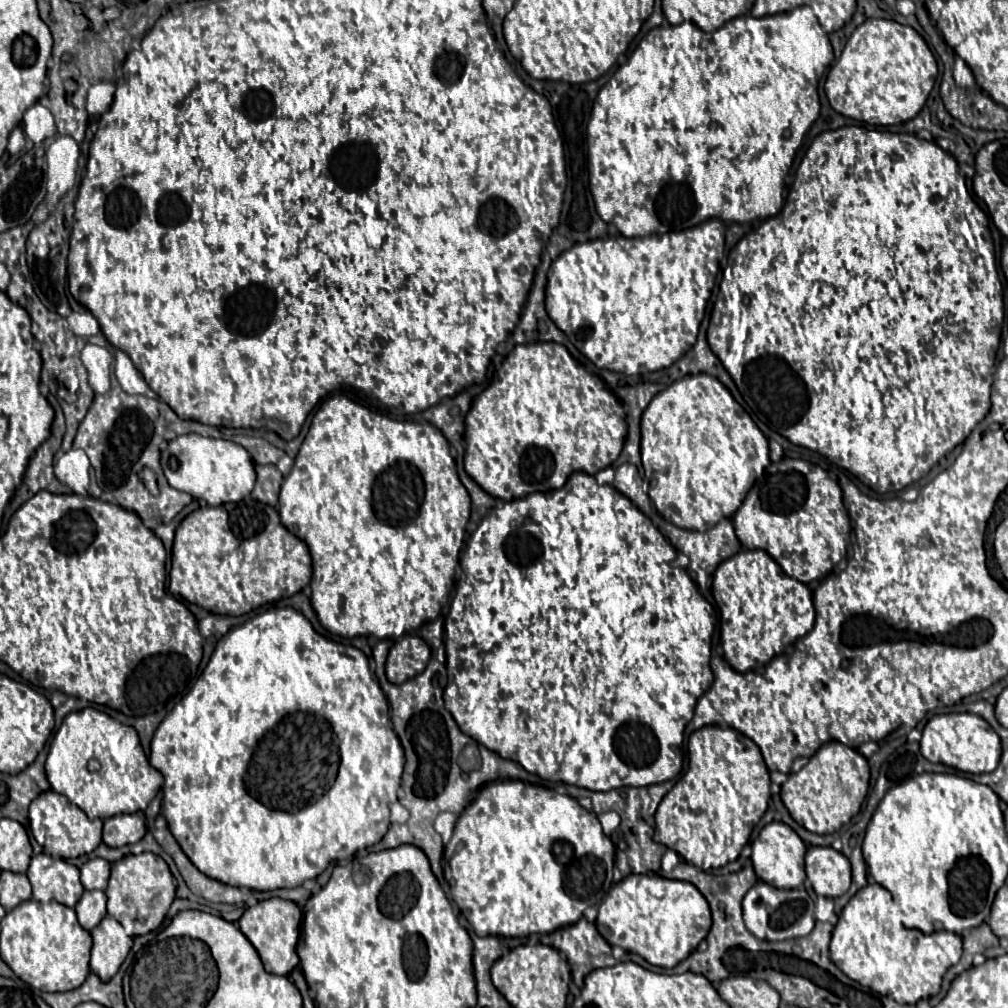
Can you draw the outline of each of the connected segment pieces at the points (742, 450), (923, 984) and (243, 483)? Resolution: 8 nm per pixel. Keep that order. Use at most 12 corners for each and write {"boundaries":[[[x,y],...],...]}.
{"boundaries":[[[685,375],[640,428],[669,523],[733,517],[769,442],[719,379]],[[865,885],[831,935],[849,979],[907,1005],[937,995],[961,937],[899,921]],[[197,433],[171,439],[173,489],[209,506],[255,485],[245,447]]]}

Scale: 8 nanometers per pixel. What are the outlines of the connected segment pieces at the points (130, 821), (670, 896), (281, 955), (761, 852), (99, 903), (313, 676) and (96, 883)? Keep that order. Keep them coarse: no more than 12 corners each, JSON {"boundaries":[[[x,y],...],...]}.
{"boundaries":[[[145,813],[105,819],[103,843],[123,847],[147,833]],[[629,875],[599,905],[609,945],[669,969],[707,937],[687,881]],[[279,897],[239,919],[265,971],[297,963],[301,909]],[[765,825],[751,847],[761,881],[803,885],[807,847],[789,825]],[[85,891],[75,905],[91,931],[107,915],[105,891]],[[293,607],[219,639],[149,763],[191,863],[315,879],[403,747],[363,651]],[[91,859],[81,867],[85,889],[107,889],[109,861]]]}

